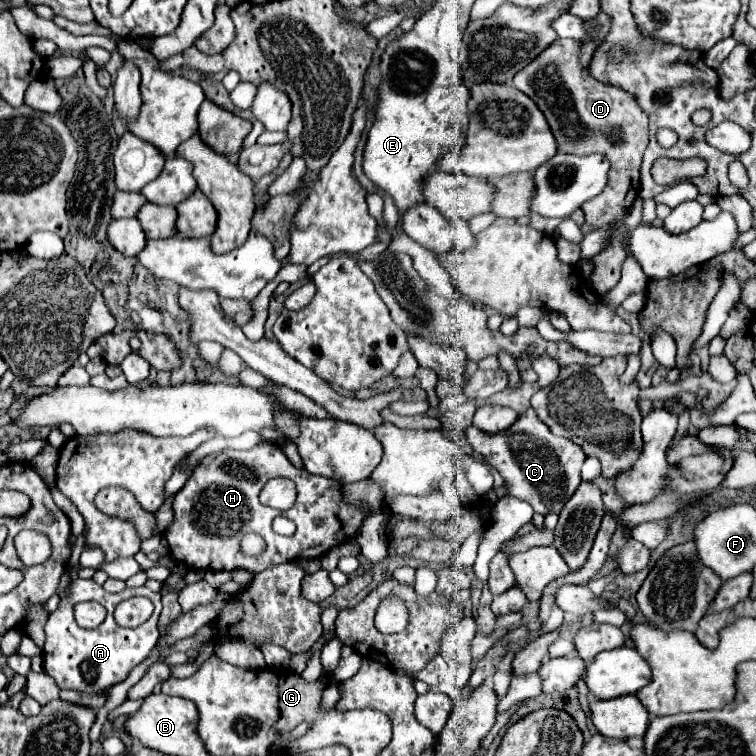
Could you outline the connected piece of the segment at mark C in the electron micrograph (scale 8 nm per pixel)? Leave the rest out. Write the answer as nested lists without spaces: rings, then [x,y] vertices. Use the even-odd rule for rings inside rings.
[[[532,408],[524,412],[508,432],[488,436],[482,434],[478,428],[470,426],[470,430],[466,430],[464,434],[470,446],[488,464],[492,464],[502,474],[502,478],[506,478],[510,494],[514,494],[520,500],[528,500],[536,514],[560,514],[562,506],[570,500],[570,496],[576,492],[580,484],[580,468],[586,460],[584,450],[576,442],[552,434],[550,428],[536,416]]]

